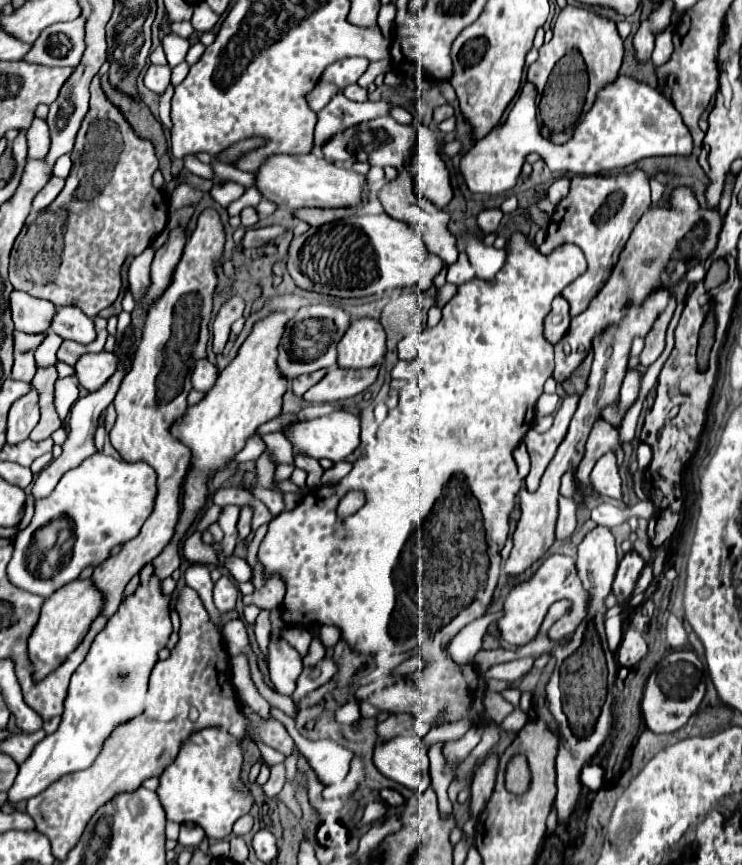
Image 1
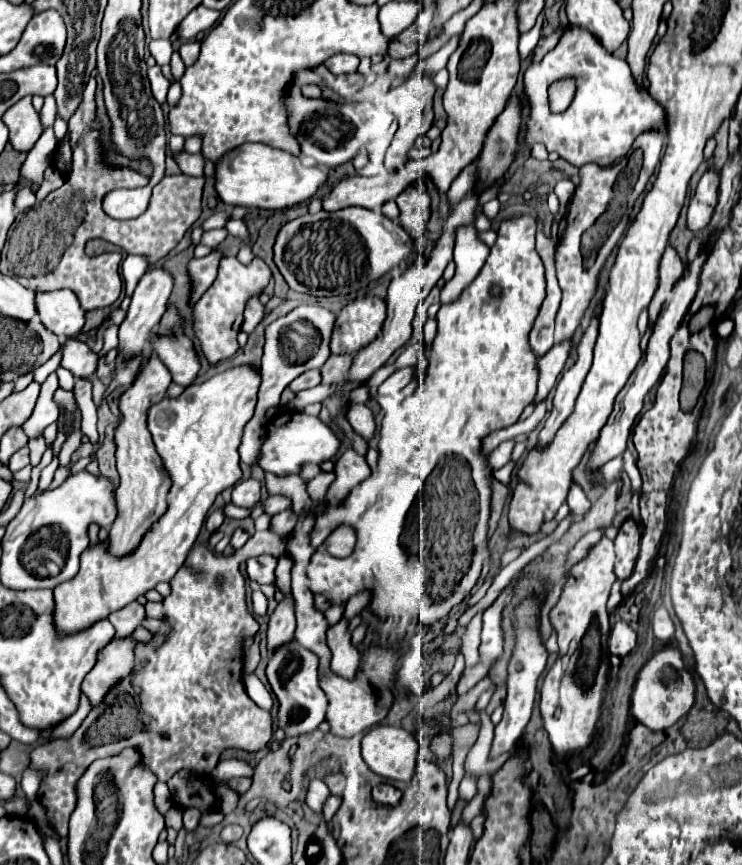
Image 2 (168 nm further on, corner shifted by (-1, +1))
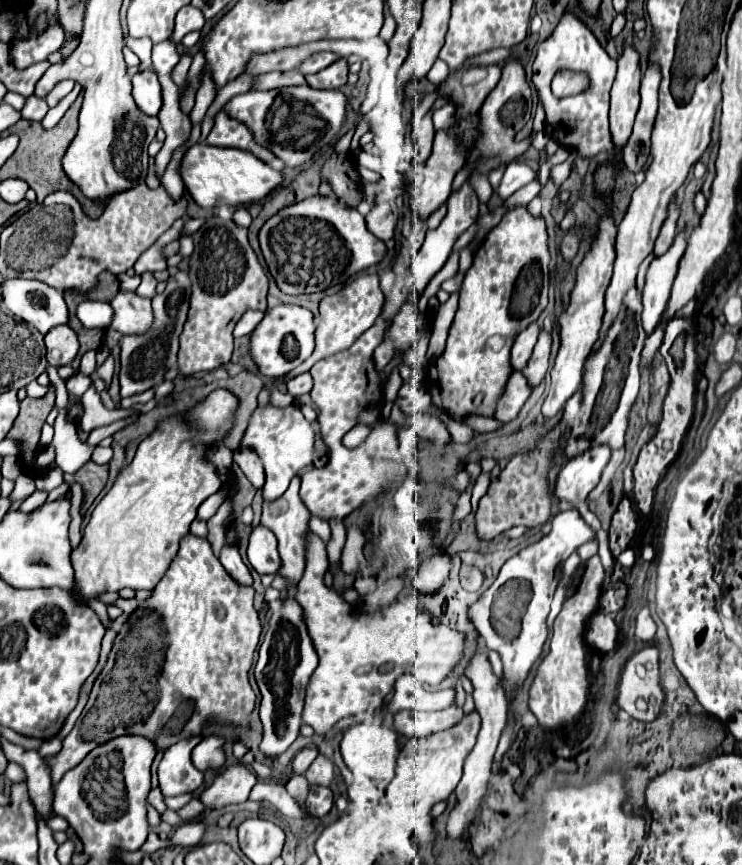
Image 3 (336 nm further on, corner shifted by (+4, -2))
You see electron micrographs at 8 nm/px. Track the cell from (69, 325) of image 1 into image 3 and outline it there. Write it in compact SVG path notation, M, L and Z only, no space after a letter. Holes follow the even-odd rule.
M3 279L3 305L19 319L47 333L51 325L65 325L69 321L63 293L37 279Z

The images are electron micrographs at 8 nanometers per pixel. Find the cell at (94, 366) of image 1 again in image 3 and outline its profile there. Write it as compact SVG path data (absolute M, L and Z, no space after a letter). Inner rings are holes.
M57 325L47 331L45 347L49 365L59 367L59 365L69 365L71 359L75 359L79 351L79 341L69 325Z

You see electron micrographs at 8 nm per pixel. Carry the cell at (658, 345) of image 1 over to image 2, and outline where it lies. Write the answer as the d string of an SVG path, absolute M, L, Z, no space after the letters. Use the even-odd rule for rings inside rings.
M668 246L668 250L664 252L664 258L662 258L662 266L660 266L660 288L656 290L650 306L648 306L648 314L650 314L650 326L654 326L658 314L660 314L660 308L666 300L666 296L670 294L672 286L678 282L678 278L684 274L684 262L678 258L676 250L672 246Z

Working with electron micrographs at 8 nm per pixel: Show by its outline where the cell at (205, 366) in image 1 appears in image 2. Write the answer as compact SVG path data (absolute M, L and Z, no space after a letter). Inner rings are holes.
M152 334L150 346L152 350L156 350L156 354L160 354L160 360L164 360L164 364L170 368L176 384L190 386L196 380L200 372L200 356L194 348L194 342L188 336L162 340L156 338L156 334Z

